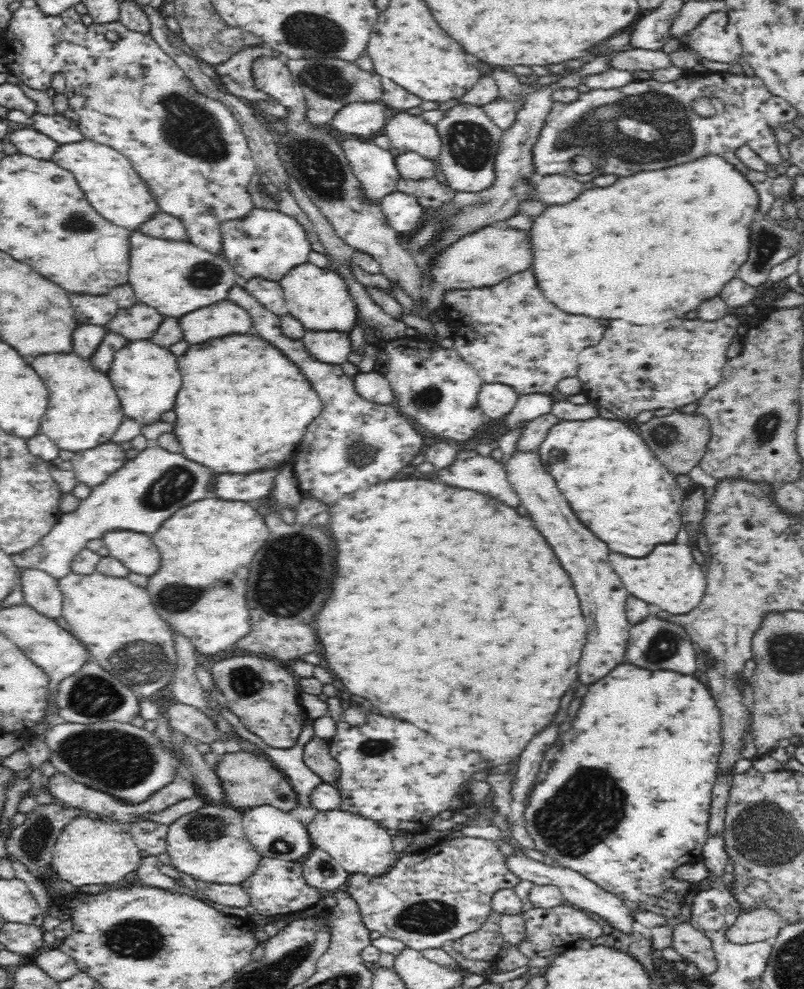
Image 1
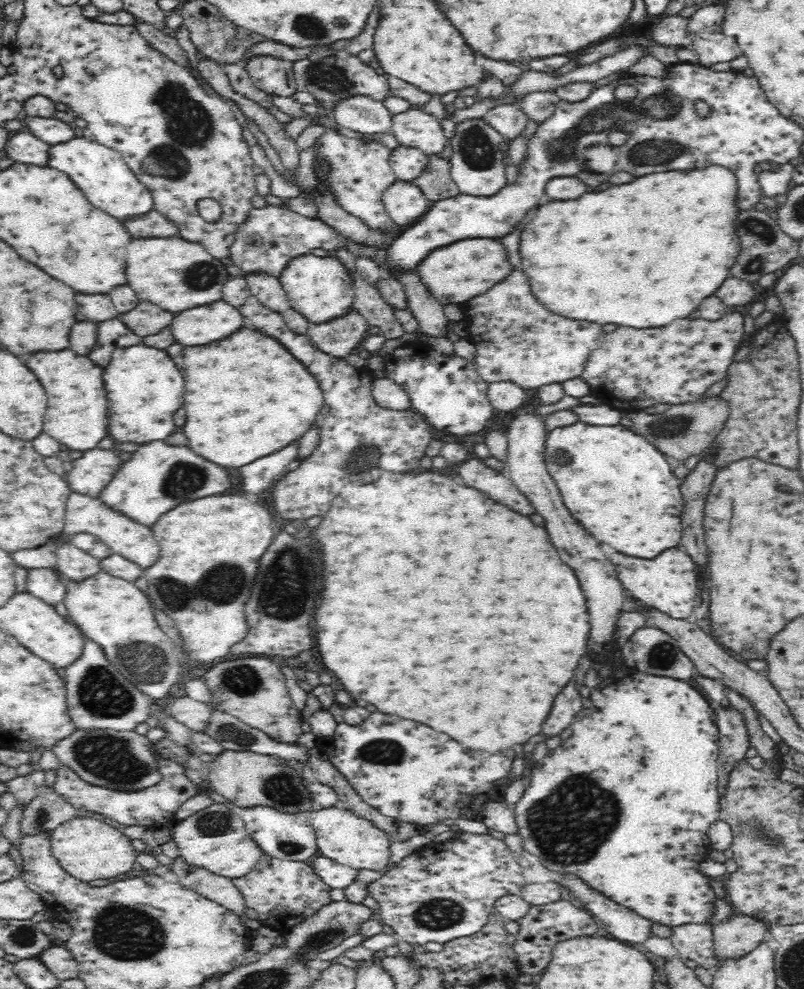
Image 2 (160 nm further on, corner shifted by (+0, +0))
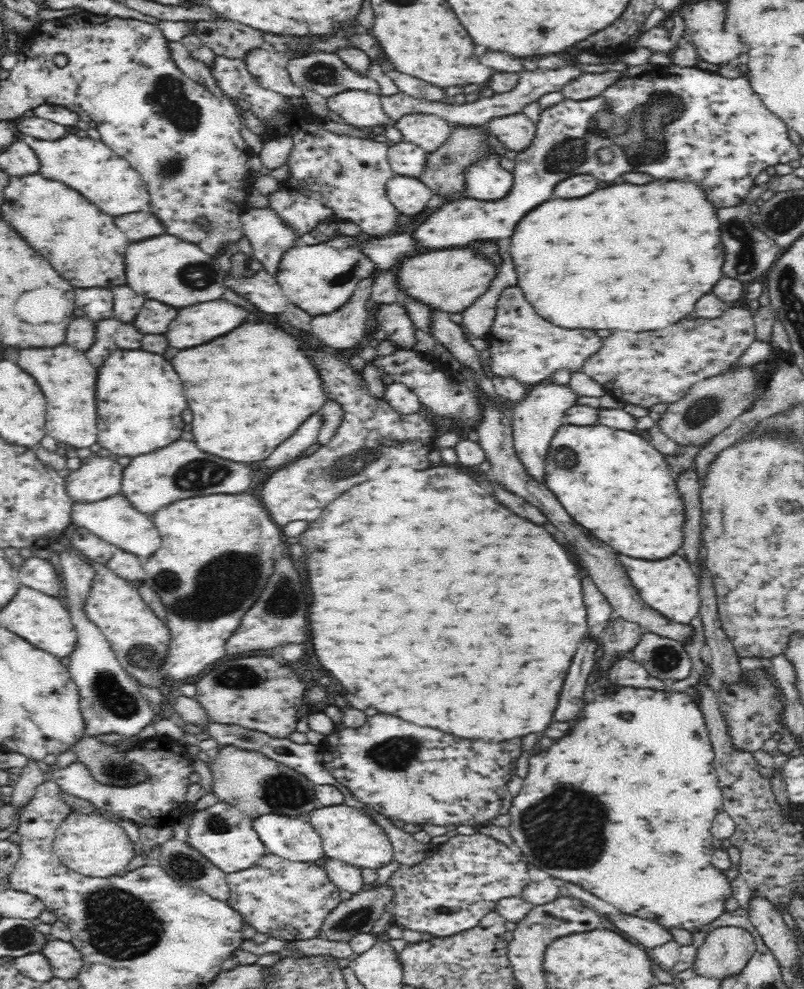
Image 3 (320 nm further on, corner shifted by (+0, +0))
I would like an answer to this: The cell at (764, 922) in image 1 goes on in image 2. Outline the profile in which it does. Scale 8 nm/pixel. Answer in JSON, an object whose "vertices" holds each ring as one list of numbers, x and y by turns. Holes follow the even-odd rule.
{"vertices":[[750,915,736,916,713,928,714,949,720,959,738,958,762,944,769,926]]}

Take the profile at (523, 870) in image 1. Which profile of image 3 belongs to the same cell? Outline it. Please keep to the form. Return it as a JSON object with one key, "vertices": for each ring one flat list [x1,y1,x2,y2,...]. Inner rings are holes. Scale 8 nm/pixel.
{"vertices":[[624,912,608,914,606,918,612,923,612,926,618,928,619,933,622,932,622,937,638,942,638,945,653,947,672,940,672,934,669,930,662,929,658,924,645,918,625,914]]}

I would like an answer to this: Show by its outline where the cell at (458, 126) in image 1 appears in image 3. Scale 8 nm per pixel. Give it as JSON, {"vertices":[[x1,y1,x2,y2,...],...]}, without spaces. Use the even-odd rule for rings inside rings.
{"vertices":[[488,145,485,151,468,166,464,167,463,177,465,180,465,194,478,200,489,201,496,200,506,196,513,183,513,173,502,168,500,164,500,154,492,145]]}

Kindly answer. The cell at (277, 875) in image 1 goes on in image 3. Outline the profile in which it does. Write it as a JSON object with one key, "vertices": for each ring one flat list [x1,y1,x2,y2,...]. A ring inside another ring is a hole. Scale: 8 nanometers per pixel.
{"vertices":[[263,856,248,870,227,875,230,900,246,923,258,933,283,941,316,938,330,910,343,900,340,890,327,877,326,871,310,862,290,862,278,856]]}

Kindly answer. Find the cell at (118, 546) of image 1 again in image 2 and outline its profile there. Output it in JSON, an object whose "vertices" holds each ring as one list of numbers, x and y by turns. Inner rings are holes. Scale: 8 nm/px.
{"vertices":[[76,490,71,491,65,504,64,513,65,525,60,533,75,535,78,533,90,533,96,535,111,553,118,554,126,560,138,565,144,571,154,566,160,557,158,543,153,537,152,529,137,522,131,521,129,518,123,517,120,513,104,506,97,498,84,494]]}

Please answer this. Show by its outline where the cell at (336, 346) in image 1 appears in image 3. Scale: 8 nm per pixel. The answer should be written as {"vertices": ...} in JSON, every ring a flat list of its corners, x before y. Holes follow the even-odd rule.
{"vertices":[[374,274,361,278,350,300,336,312,314,318,310,324,310,332,322,344,336,350,350,350,367,339,367,302,371,300,374,281]]}

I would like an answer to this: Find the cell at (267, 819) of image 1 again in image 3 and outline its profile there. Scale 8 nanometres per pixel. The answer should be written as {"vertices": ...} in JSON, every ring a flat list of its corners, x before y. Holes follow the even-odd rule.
{"vertices":[[265,814,252,820,269,854,296,862,315,862,325,854,320,835,310,823,280,814]]}

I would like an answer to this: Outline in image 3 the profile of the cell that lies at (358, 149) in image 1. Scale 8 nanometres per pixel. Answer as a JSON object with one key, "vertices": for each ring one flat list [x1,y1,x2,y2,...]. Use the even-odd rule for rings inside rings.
{"vertices":[[216,56,215,68,212,70,218,86,224,94,243,99,250,102,250,108,254,114,266,121,270,129,270,138,280,137,286,133,294,135,294,148,288,158,288,170,290,176,279,182,276,191,267,195,270,206,281,215,291,227,298,231,298,235,306,236,315,234,316,226,322,220,345,220,356,222,360,226,361,234,364,236,378,237,392,235,397,230,401,215,398,213,386,194,387,182,395,175,388,162,389,142,378,142,364,138,352,138,333,134,324,130,311,120,308,111,303,109,291,110,291,106,285,101,285,97,270,90,264,90,251,76,243,59,230,59]]}

